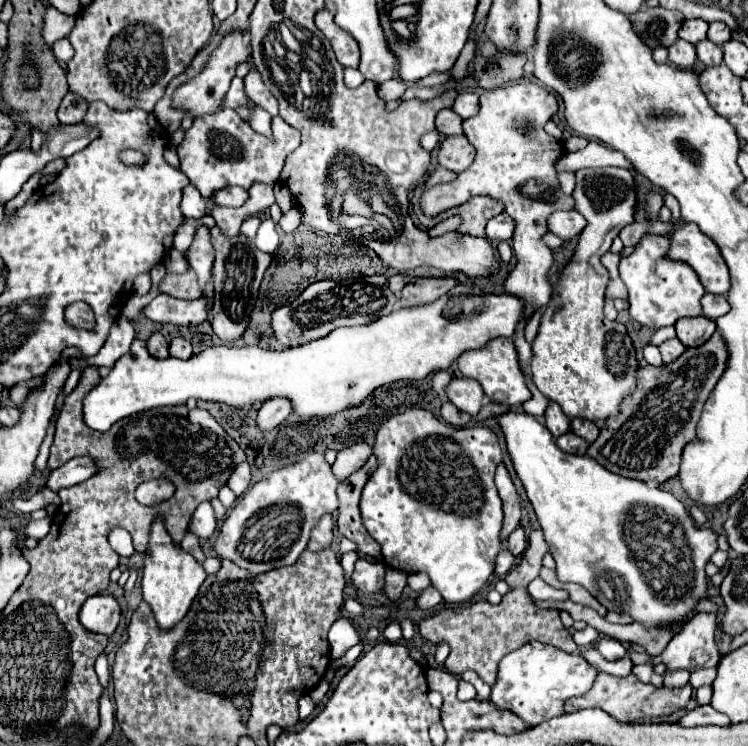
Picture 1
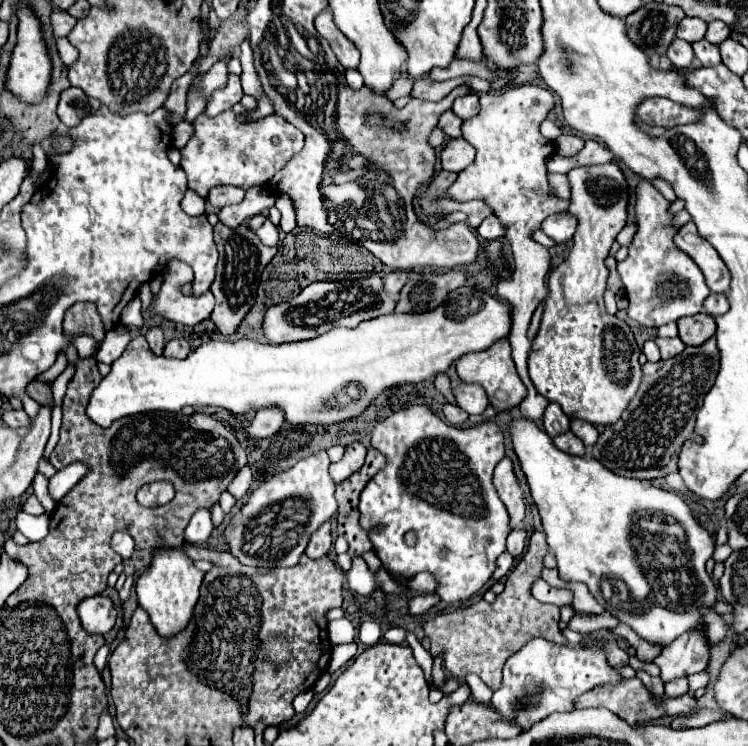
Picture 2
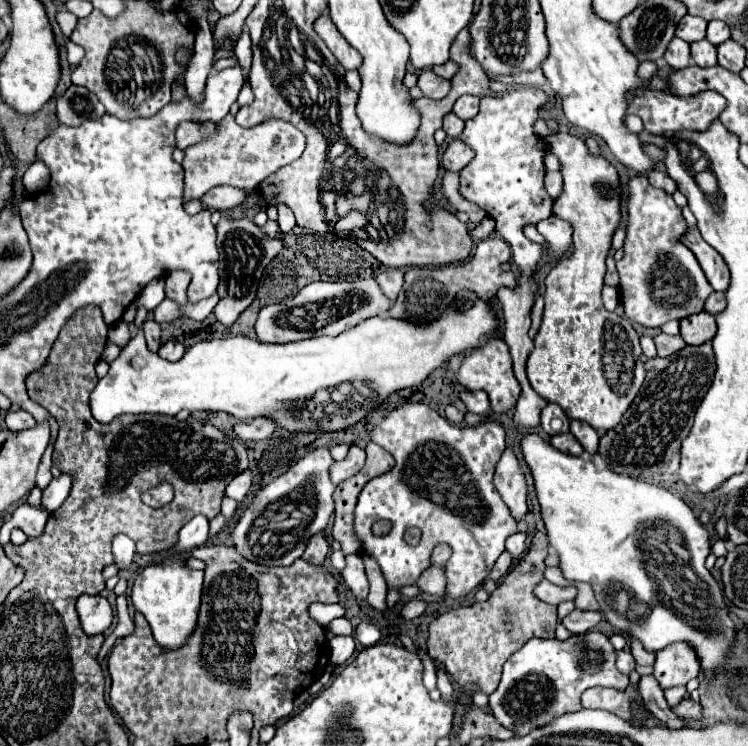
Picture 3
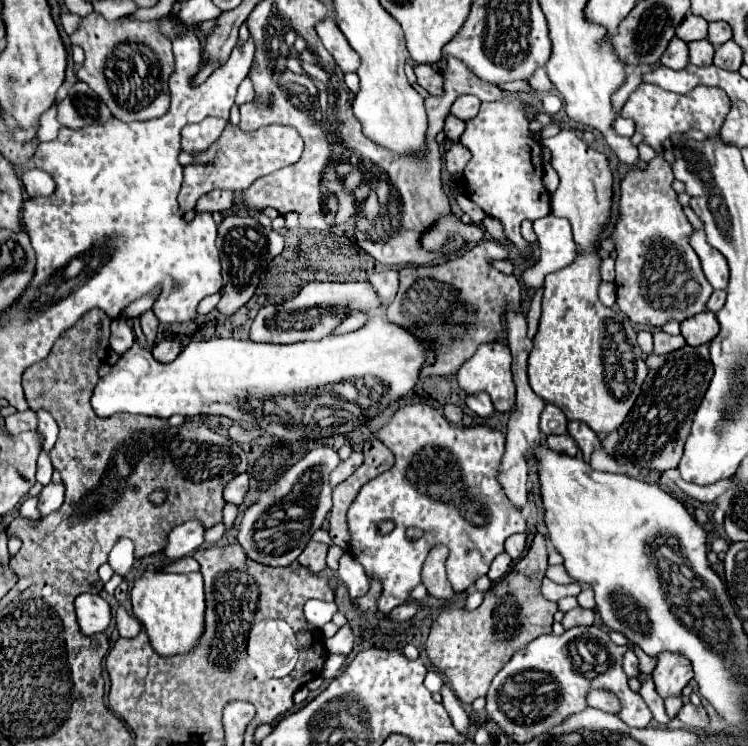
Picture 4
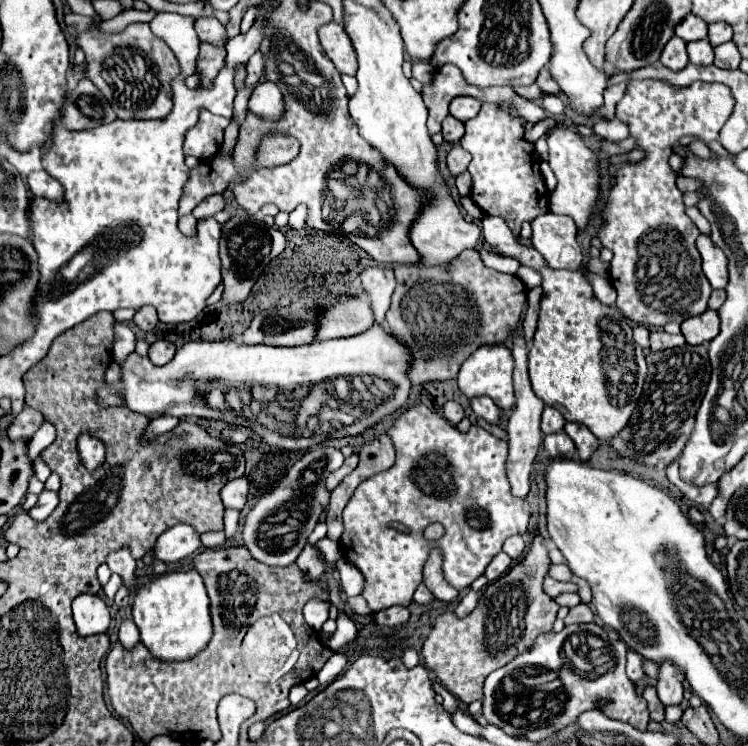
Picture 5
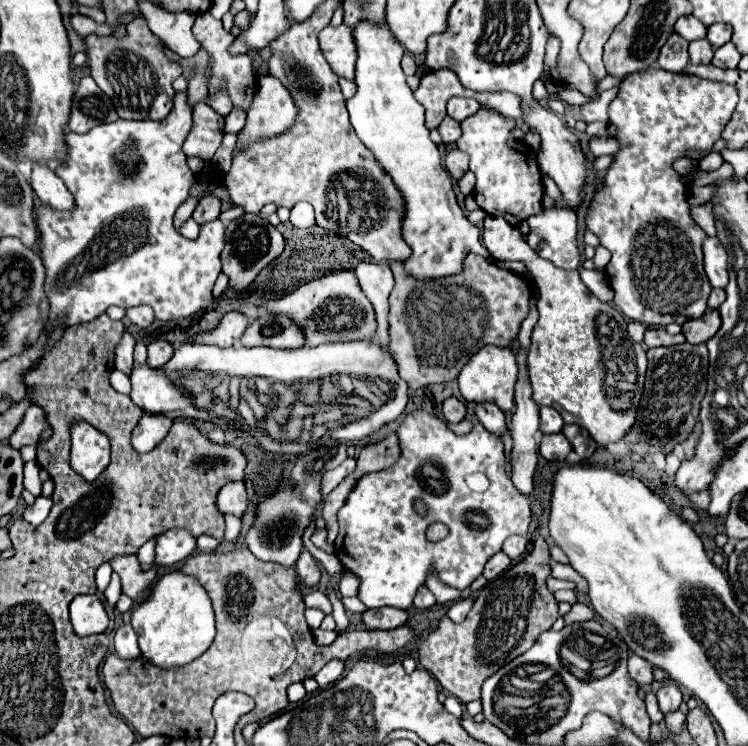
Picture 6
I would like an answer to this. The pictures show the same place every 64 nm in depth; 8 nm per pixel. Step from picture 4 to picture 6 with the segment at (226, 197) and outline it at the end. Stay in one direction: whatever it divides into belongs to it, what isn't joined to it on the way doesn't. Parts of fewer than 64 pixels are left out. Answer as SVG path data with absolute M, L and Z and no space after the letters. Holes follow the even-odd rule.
M212 194L204 196L204 198L198 202L198 206L196 206L194 214L192 214L192 218L194 218L198 224L212 222L212 220L216 220L218 216L220 216L220 200L218 200L216 196L212 196Z

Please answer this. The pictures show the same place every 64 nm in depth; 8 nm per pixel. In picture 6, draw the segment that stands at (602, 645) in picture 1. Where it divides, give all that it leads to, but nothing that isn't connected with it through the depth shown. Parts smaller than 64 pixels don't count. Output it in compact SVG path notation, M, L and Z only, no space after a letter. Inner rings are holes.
M632 654L628 658L628 672L640 686L648 686L648 684L654 682L654 672L652 670L654 670L654 666L644 658L640 658L636 654Z

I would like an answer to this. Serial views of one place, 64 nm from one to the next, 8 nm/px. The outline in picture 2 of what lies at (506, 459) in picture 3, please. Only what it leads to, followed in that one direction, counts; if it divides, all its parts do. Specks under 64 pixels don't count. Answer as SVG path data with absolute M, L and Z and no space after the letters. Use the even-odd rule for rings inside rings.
M504 456L494 470L494 488L498 490L498 496L504 500L508 508L512 528L516 528L524 520L526 504L524 504L524 492L514 474L514 464L508 456Z

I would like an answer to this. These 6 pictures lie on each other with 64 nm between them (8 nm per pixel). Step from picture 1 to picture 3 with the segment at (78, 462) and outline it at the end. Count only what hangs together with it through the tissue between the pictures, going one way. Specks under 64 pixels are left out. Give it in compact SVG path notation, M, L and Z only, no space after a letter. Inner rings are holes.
M62 474L60 478L52 478L48 488L42 492L42 508L46 512L58 510L70 492L70 484L72 484L72 478L68 474Z

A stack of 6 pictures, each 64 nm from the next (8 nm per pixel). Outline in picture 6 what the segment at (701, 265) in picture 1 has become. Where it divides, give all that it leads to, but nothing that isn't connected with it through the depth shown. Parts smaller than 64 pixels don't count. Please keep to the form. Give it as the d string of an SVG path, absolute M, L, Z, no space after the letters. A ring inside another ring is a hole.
M718 238L704 240L704 270L712 288L726 288L728 284L728 254Z

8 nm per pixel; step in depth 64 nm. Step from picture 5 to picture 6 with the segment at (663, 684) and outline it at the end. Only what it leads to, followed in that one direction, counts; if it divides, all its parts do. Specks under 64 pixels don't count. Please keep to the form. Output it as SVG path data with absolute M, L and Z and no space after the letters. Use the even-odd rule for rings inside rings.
M664 684L656 696L658 696L658 706L660 706L662 714L678 710L678 706L682 702L682 692L674 684Z

